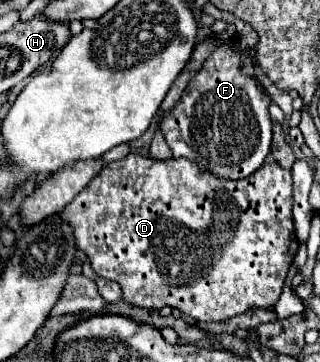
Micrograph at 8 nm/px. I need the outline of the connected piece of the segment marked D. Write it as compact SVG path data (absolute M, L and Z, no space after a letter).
M129 154L123 160L103 166L103 158L95 158L95 162L75 162L75 166L67 166L67 170L45 178L39 188L23 200L19 208L21 224L37 224L73 200L63 210L63 220L73 226L79 250L89 256L97 276L119 282L123 300L133 306L151 310L171 306L197 322L221 322L249 308L275 306L299 248L291 214L291 170L279 164L263 164L251 178L223 180L199 170L199 166L187 158L155 160L141 154Z

